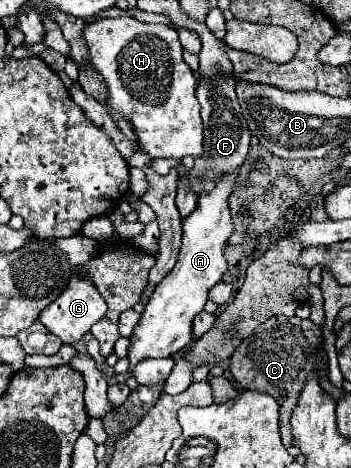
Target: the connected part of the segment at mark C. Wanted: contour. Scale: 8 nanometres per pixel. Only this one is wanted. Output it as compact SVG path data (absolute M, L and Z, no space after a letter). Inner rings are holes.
M270 317L264 321L252 337L248 337L244 343L240 343L238 351L230 357L230 373L232 377L242 385L242 389L248 391L262 391L272 395L280 405L280 435L284 447L292 445L292 433L290 433L290 415L296 407L298 395L304 387L304 381L310 373L310 369L318 363L318 349L322 341L322 331L318 325L314 325L310 319L298 319L298 317Z

